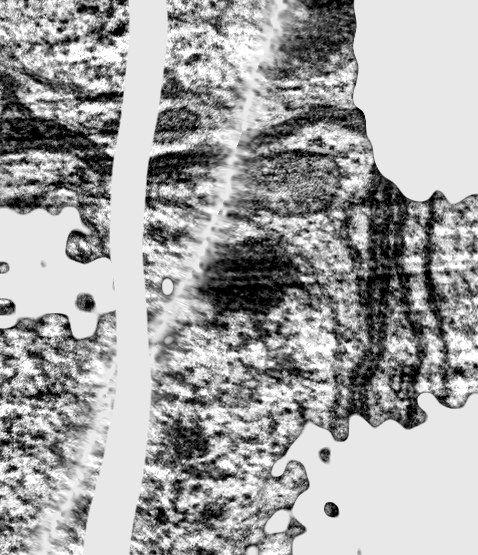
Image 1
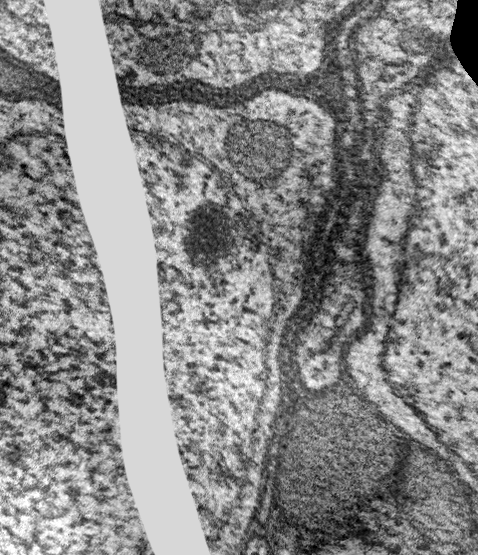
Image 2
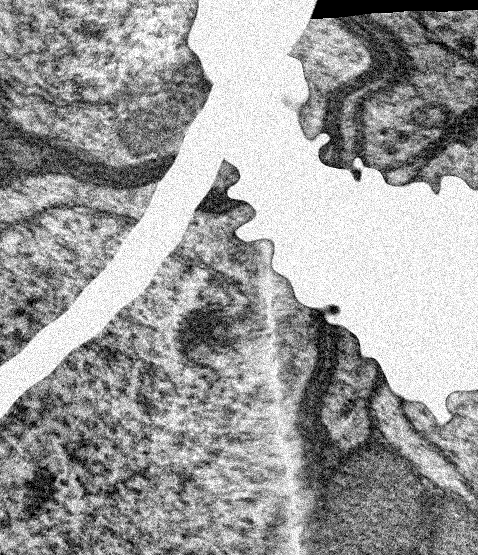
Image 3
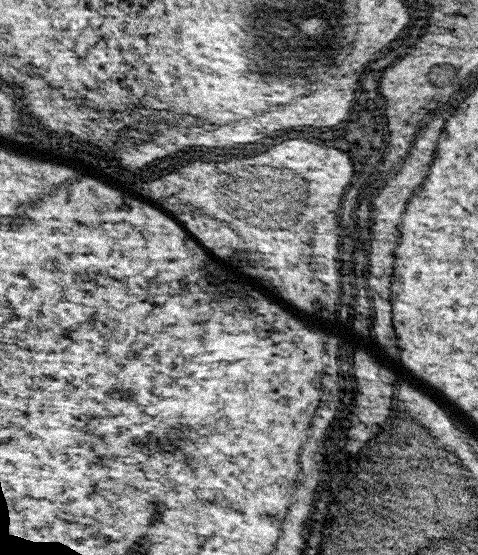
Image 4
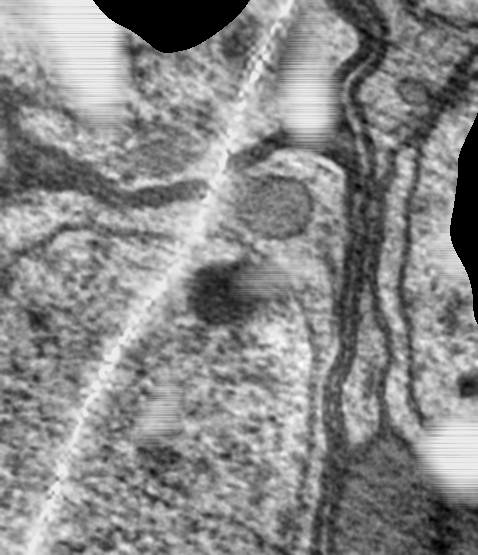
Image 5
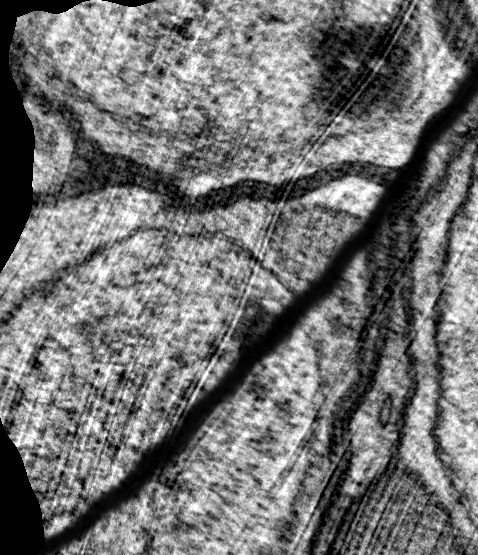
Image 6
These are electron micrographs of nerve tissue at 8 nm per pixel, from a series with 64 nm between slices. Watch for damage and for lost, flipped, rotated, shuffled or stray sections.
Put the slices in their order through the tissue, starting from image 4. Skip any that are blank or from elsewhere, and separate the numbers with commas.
4, 6, 1, 5, 2, 3

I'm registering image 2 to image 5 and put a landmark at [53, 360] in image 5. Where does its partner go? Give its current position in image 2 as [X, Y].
[1, 261]

